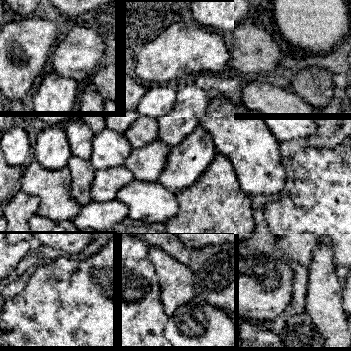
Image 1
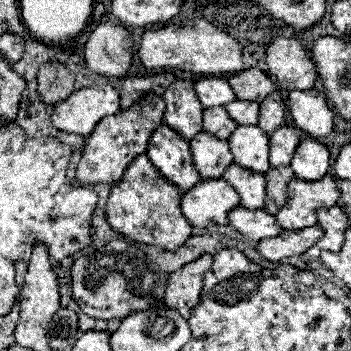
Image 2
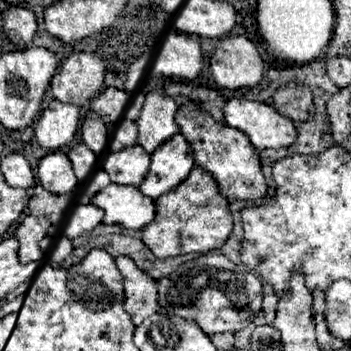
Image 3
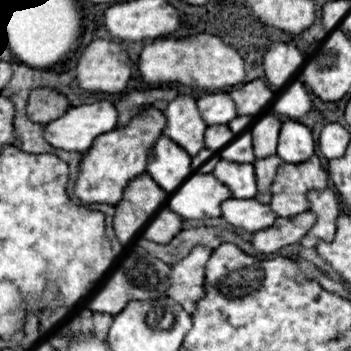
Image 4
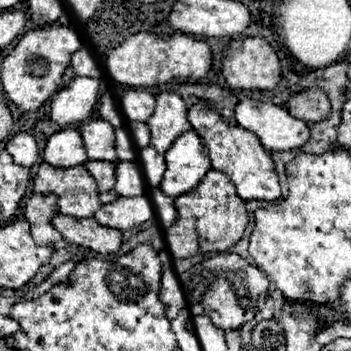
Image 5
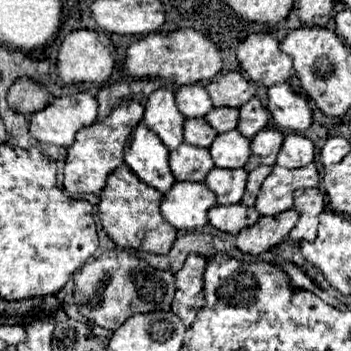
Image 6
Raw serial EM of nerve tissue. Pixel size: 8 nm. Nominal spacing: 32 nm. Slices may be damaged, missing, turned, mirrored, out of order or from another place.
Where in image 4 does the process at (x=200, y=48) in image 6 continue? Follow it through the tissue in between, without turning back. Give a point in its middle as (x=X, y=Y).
(x=202, y=62)

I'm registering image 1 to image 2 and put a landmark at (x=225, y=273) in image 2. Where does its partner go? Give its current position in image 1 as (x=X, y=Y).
(x=135, y=265)

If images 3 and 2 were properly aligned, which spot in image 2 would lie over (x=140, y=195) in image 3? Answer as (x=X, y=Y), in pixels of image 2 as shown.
(x=194, y=188)

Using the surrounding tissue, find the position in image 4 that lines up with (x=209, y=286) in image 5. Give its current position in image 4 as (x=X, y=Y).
(x=127, y=271)

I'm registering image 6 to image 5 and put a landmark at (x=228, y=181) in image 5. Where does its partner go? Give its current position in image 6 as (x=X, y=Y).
(x=112, y=176)

